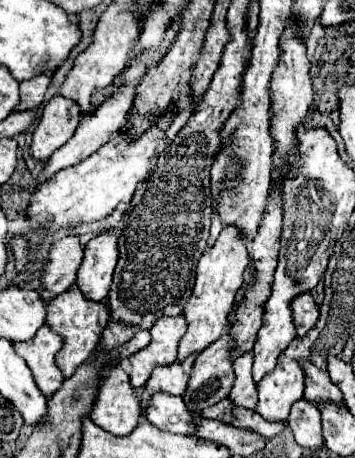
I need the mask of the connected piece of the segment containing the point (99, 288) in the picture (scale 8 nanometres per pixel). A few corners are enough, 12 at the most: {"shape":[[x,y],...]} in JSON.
{"shape":[[119,232],[85,246],[77,286],[91,302],[111,290]]}

